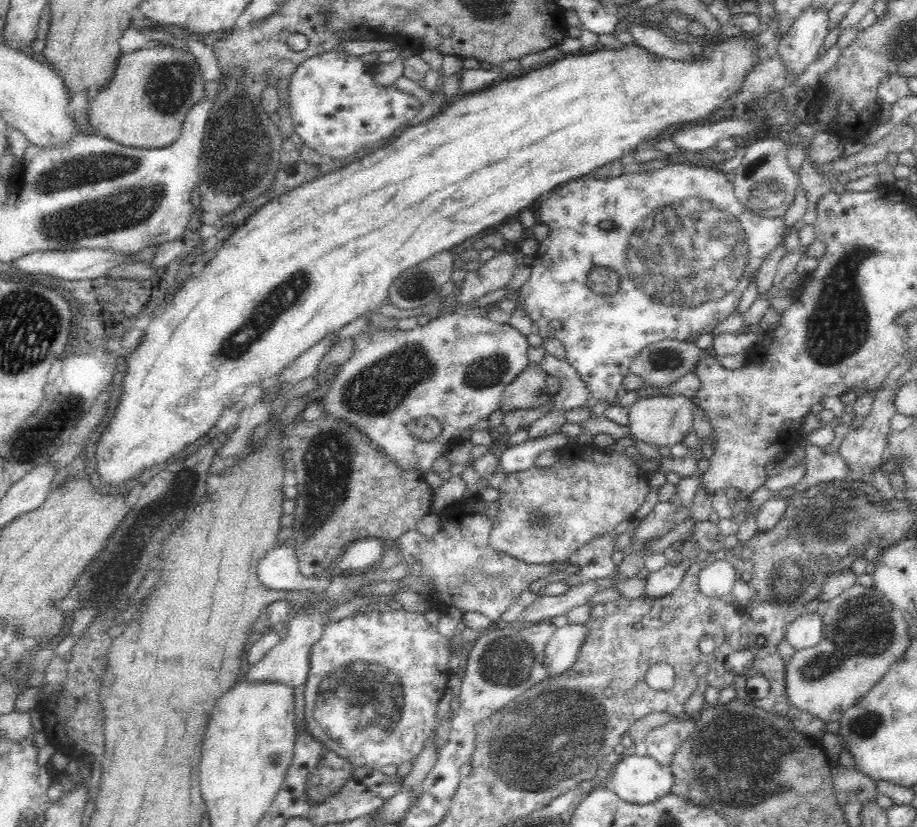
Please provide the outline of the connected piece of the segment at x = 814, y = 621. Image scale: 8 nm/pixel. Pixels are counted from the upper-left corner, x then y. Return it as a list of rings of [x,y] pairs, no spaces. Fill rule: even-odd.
[[[806,612],[787,626],[785,640],[795,651],[812,648],[820,642],[822,629],[823,621],[817,612]]]

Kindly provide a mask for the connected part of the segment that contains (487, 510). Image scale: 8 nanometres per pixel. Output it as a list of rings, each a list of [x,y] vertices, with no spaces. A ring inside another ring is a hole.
[[[465,497],[438,514],[438,531],[430,540],[417,530],[410,530],[387,543],[386,549],[397,548],[399,563],[409,569],[409,573],[399,580],[404,585],[401,590],[420,595],[434,594],[425,599],[431,604],[431,609],[440,614],[448,614],[456,608],[463,614],[479,613],[490,619],[491,624],[501,625],[502,614],[518,601],[520,595],[529,590],[531,584],[546,579],[557,569],[552,563],[527,564],[494,551],[490,545],[490,522],[498,511],[499,498],[486,502],[478,497]]]

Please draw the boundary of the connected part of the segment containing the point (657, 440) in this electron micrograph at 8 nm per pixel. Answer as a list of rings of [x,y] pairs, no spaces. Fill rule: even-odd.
[[[681,394],[638,397],[628,406],[629,434],[651,445],[671,447],[678,444],[688,432],[694,430],[692,427],[692,406],[691,399]]]

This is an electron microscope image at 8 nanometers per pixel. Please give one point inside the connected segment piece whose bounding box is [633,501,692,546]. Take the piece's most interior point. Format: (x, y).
(665, 516)

